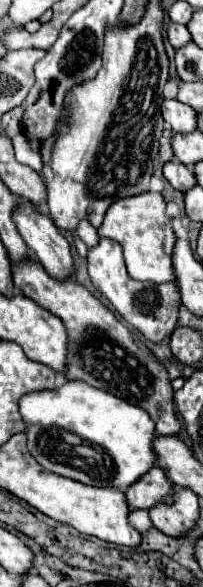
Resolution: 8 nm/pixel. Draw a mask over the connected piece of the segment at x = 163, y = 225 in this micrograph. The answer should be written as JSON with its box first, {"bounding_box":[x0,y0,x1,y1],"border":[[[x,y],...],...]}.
{"bounding_box":[98,191,176,283],"border":[[[144,191],[140,195],[124,197],[108,207],[102,225],[98,227],[98,235],[118,241],[124,249],[124,261],[128,267],[128,275],[136,281],[152,281],[166,283],[174,279],[172,269],[172,247],[176,243],[174,229],[170,219],[164,213],[164,197],[160,193]]]}

